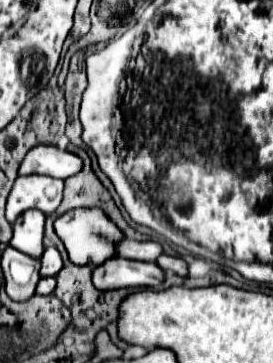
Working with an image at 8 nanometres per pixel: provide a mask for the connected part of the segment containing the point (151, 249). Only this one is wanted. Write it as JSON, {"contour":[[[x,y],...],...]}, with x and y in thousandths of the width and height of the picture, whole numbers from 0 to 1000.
{"contour":[[[443,658],[421,669],[421,697],[458,713],[495,719],[568,719],[590,702],[590,675],[568,664],[487,664],[487,658]]]}

